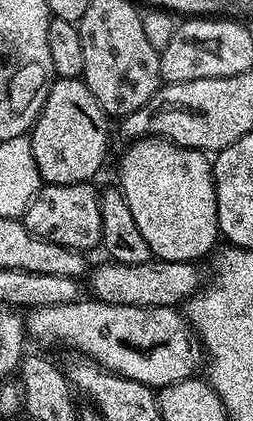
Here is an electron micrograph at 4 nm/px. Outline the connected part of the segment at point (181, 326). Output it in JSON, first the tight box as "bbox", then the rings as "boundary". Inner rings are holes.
{"bbox":[25,299,204,387],"boundary":[[[79,299],[70,304],[36,307],[25,314],[25,329],[31,338],[46,345],[67,345],[75,349],[75,354],[94,361],[109,373],[119,373],[121,377],[136,379],[151,387],[161,387],[180,383],[195,376],[203,368],[204,350],[201,341],[194,336],[189,321],[177,308],[168,305],[105,305],[103,301]]]}

